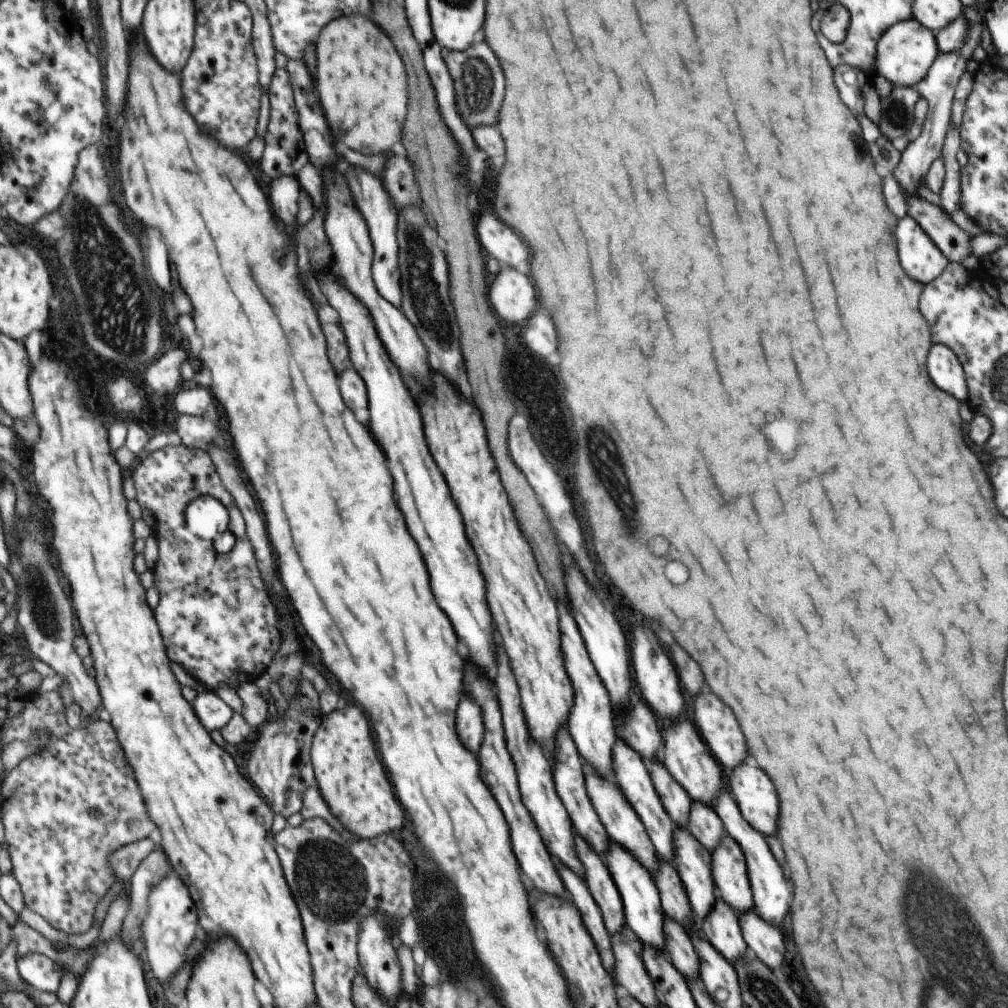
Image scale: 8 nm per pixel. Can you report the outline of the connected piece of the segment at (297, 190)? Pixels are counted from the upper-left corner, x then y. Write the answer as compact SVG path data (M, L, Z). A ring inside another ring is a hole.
M279 176L273 180L271 188L271 202L275 208L275 214L285 224L295 224L297 212L299 212L299 198L301 198L301 184L294 176Z

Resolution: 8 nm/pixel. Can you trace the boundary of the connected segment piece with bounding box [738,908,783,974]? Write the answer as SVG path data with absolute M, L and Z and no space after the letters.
M753 908L739 914L738 923L747 948L777 974L783 962L783 936L779 928L765 922Z

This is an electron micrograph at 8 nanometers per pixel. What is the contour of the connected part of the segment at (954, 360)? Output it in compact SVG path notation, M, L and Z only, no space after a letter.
M945 345L931 346L927 354L927 372L931 372L931 380L943 388L943 392L951 392L955 400L965 402L967 398L966 377L962 363L954 352Z

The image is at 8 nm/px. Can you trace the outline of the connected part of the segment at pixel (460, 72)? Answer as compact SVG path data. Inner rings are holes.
M449 51L444 58L446 67L451 72L454 85L454 100L457 112L461 119L468 125L478 127L489 124L493 126L497 120L497 110L503 98L503 74L497 70L491 70L493 62L487 62L483 58L475 58L475 54L465 56L465 52Z

